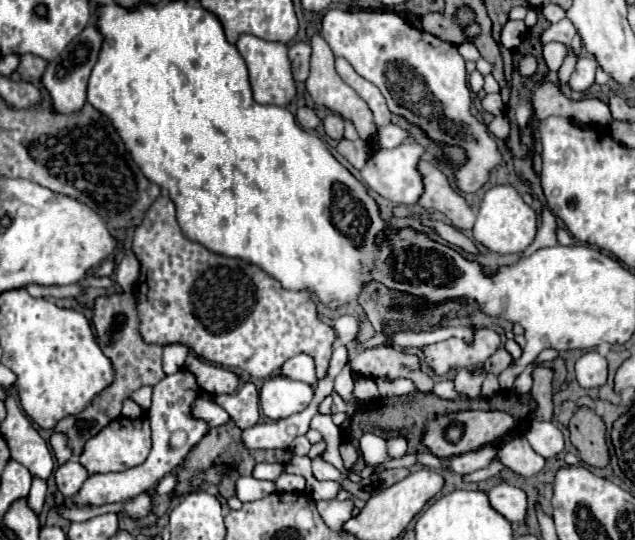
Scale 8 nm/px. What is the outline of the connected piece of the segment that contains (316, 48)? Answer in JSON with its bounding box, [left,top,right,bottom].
[306,33,376,141]

